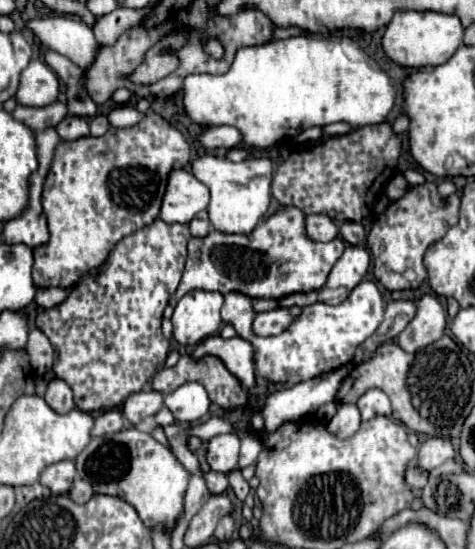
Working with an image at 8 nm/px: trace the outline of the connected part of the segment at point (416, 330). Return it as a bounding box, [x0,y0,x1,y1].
[398,295,446,353]

